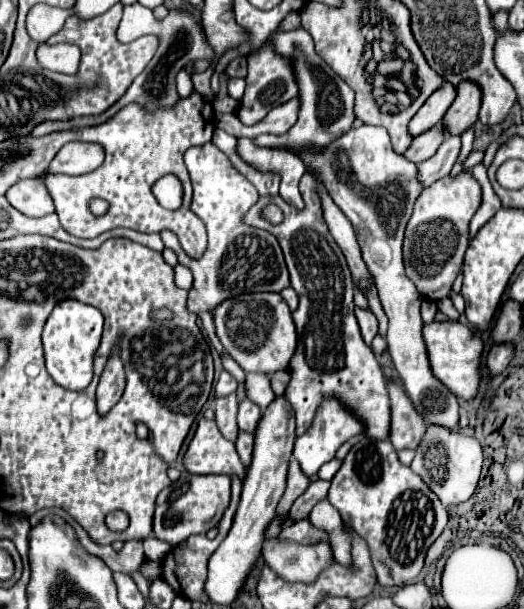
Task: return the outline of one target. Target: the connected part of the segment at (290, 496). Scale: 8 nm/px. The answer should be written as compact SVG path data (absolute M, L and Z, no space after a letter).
M295 458L291 460L289 464L289 474L287 474L287 488L285 488L285 494L283 498L279 500L279 506L277 506L277 514L287 514L291 504L307 490L309 486L309 478L303 474L299 462L295 462Z

